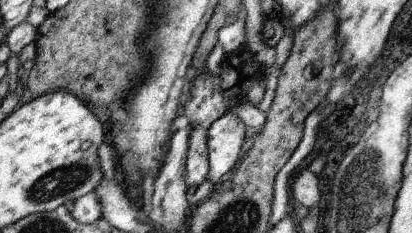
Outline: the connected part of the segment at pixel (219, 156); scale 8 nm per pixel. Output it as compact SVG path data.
M224 113L207 132L209 176L219 186L239 162L242 144L246 140L246 125L234 113Z

